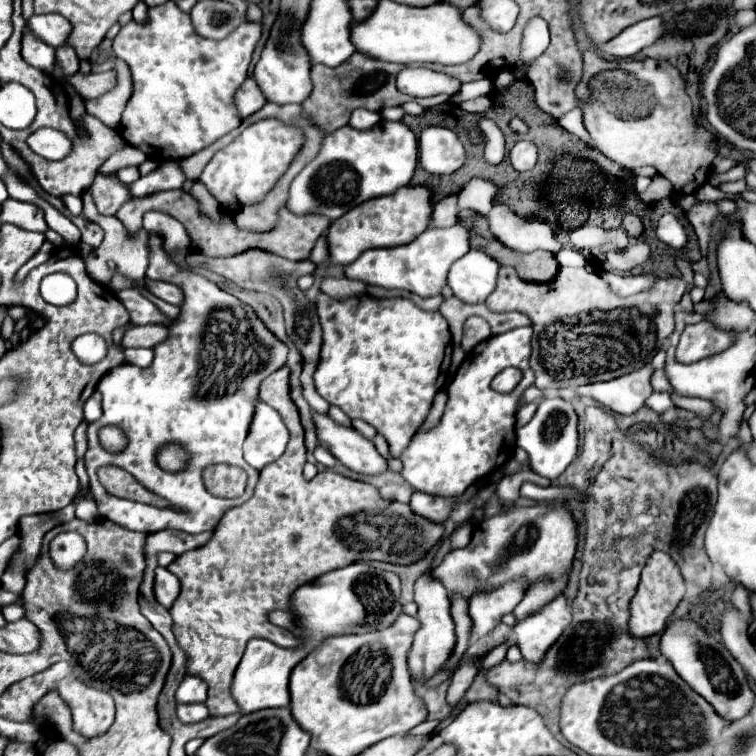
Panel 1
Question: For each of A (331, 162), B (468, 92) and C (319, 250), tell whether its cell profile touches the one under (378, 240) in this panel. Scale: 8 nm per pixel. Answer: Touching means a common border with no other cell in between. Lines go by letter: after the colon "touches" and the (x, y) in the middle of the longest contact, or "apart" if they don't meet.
A: touches (369, 199)
B: apart
C: touches (328, 246)

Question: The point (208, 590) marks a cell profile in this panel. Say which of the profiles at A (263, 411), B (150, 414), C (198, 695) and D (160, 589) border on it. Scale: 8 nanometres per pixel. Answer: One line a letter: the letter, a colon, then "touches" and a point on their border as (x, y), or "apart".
A: touches (286, 429)
B: touches (240, 504)
C: touches (203, 680)
D: touches (179, 585)

